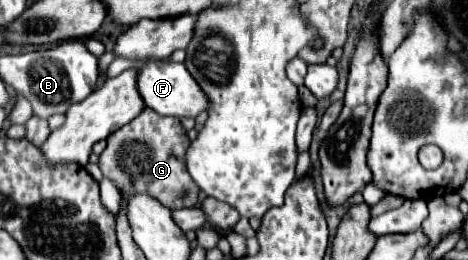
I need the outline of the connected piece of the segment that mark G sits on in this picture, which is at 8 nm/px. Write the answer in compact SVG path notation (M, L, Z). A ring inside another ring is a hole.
M145 107L131 123L127 123L123 129L117 129L107 139L107 147L99 157L99 169L117 185L119 191L125 191L127 195L137 191L149 193L171 211L195 207L199 189L195 187L183 165L183 155L187 147L189 139L179 119L161 117ZM141 149L145 149L147 155L139 155Z

